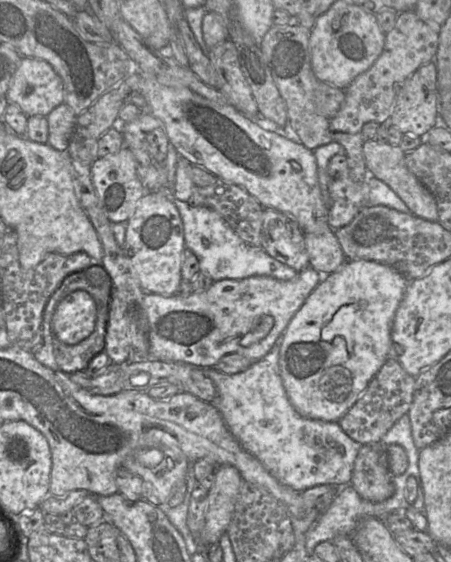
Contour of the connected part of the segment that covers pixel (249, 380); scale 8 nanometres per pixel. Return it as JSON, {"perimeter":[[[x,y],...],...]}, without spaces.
{"perimeter":[[[279,342],[261,360],[253,362],[245,371],[227,374],[215,367],[203,368],[213,381],[217,395],[213,403],[223,420],[244,450],[257,458],[265,469],[281,484],[302,492],[316,485],[344,487],[350,484],[354,462],[362,444],[351,439],[338,422],[302,417],[292,406],[284,388],[279,367]]]}

